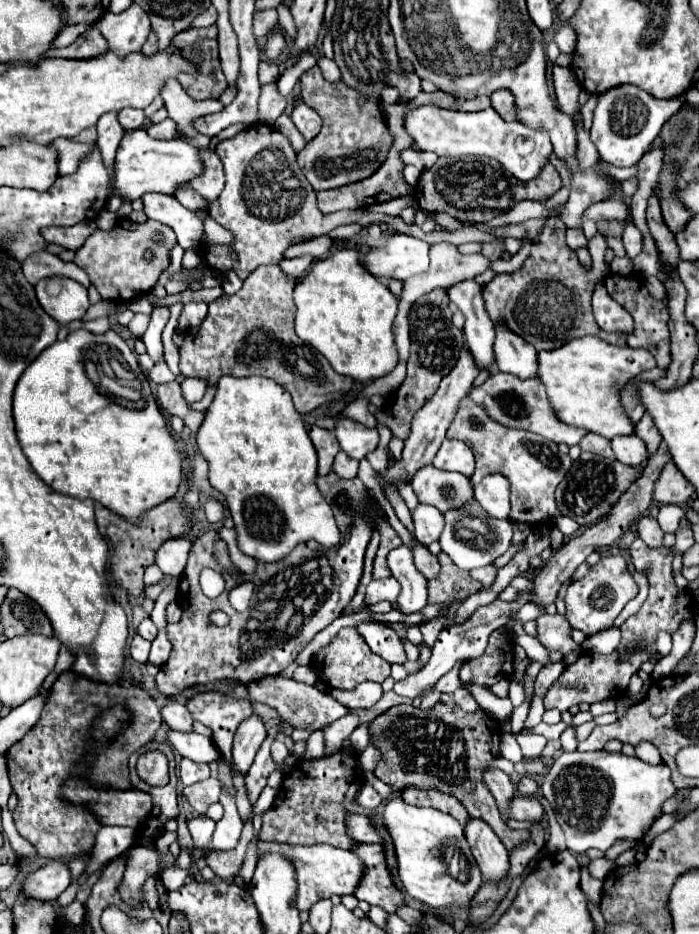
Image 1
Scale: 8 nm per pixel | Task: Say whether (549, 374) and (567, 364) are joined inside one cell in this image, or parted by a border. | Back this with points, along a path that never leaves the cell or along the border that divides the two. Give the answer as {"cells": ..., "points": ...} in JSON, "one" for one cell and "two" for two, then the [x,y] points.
{"cells":"one","points":[[560,374]]}

